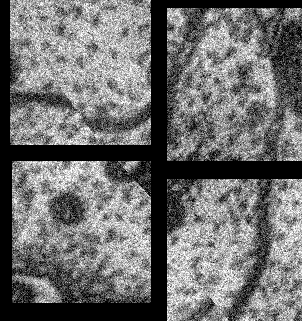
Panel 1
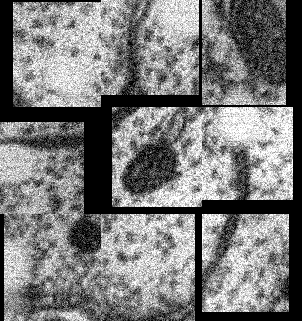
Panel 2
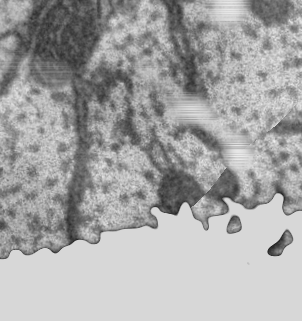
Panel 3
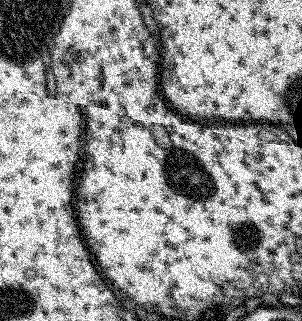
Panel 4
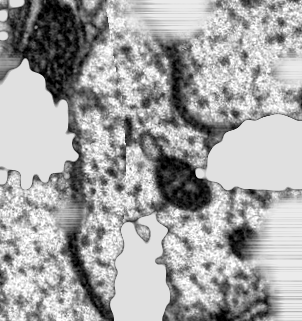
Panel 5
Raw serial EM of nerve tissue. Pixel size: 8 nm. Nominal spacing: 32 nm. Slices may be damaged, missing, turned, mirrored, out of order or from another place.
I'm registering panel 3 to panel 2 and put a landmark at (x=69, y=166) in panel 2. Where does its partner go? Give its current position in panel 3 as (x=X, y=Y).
(x=265, y=150)

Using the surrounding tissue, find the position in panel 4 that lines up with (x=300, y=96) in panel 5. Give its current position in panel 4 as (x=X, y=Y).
(x=281, y=91)

